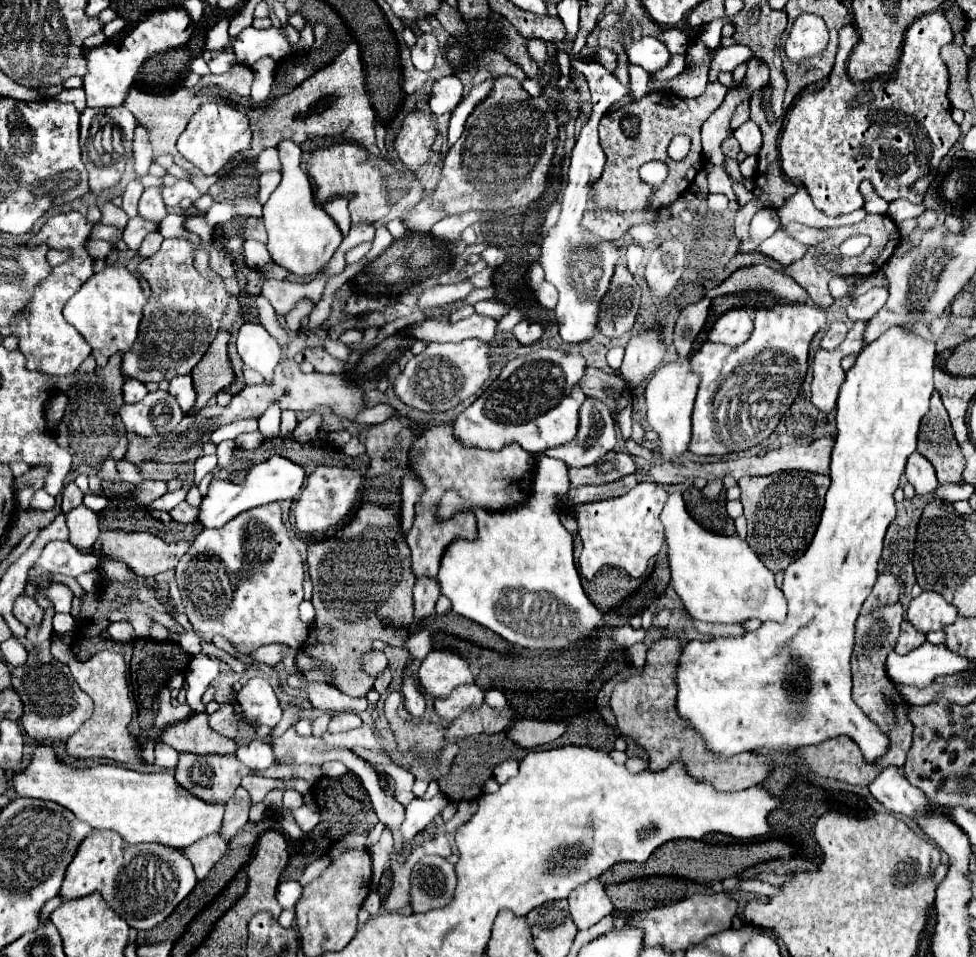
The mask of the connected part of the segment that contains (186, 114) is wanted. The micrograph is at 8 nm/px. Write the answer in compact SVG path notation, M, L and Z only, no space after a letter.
M180 86L175 91L172 91L172 93L168 93L168 95L152 95L152 93L146 93L146 91L140 91L140 89L134 87L134 89L130 89L128 99L126 99L126 103L124 103L124 107L128 107L128 109L132 111L132 115L136 117L136 121L142 123L142 125L148 129L148 133L150 133L150 145L152 145L152 149L154 149L154 155L158 157L158 155L170 153L170 155L174 157L174 163L176 163L176 165L180 165L182 169L186 169L186 171L190 171L190 173L194 175L194 181L192 181L192 183L194 183L198 189L202 189L202 191L206 191L206 189L216 181L216 175L214 175L214 177L200 175L198 169L194 169L186 159L182 159L180 153L178 153L178 149L176 149L176 139L178 139L178 135L186 129L190 117L196 113L200 105L210 102L214 98L215 97L205 94L203 91L189 89L184 86Z

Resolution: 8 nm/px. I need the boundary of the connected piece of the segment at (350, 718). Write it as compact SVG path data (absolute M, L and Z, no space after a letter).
M342 713L342 715L336 715L330 719L328 731L338 733L338 731L348 731L348 729L354 729L360 725L362 725L362 719L356 713Z

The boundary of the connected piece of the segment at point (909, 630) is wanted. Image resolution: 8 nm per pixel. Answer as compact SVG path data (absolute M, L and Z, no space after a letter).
M902 623L902 631L900 631L900 637L898 637L898 643L896 643L894 651L898 655L906 655L914 647L920 647L924 641L926 641L926 637L920 631L916 631L910 623Z

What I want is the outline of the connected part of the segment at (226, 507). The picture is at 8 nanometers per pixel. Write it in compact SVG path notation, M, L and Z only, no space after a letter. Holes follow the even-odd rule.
M272 455L268 461L252 465L242 483L232 483L228 479L212 479L198 507L196 523L200 523L204 529L214 529L214 527L222 527L224 523L228 523L228 519L236 517L242 511L262 507L274 501L286 501L286 499L292 501L300 493L302 483L304 483L304 469L300 465L280 455ZM268 465L270 465L270 471L268 471Z

